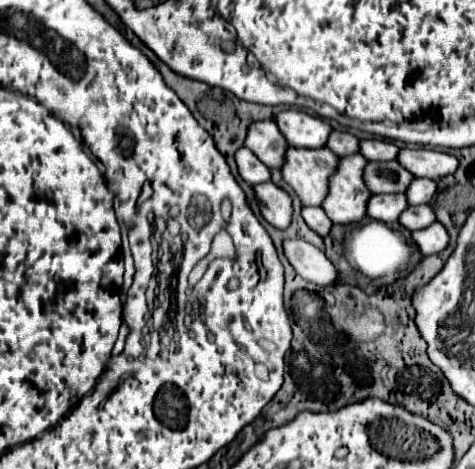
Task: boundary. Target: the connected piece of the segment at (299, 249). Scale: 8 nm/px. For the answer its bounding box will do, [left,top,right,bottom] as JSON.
[284,239,338,287]

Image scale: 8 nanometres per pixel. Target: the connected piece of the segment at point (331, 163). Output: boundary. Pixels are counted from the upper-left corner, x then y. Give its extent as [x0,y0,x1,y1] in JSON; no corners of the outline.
[282,147,340,205]

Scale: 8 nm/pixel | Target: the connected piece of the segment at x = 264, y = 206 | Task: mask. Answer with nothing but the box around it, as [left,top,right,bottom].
[254,181,292,229]

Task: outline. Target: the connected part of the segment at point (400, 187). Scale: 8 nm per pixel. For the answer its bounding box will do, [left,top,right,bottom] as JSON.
[364,161,414,193]

